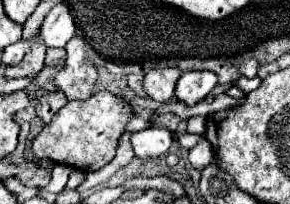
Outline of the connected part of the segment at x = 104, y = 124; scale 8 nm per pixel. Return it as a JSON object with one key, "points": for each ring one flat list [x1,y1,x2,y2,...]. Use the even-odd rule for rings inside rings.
{"points":[[97,92,89,100,71,100,33,140,31,152,35,154,35,158,47,158,59,164,75,166,83,172,99,170,115,158,119,138,133,116,133,108,123,98,111,92]]}

